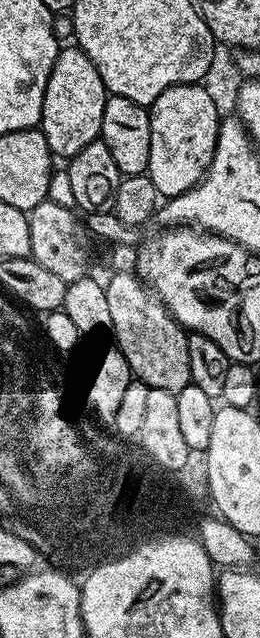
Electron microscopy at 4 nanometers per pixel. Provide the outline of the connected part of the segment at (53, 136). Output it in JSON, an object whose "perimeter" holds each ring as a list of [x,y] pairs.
{"perimeter":[[[78,47],[61,48],[54,59],[54,71],[46,83],[46,95],[42,99],[42,115],[39,130],[46,135],[46,143],[57,158],[71,159],[86,147],[86,143],[100,137],[102,111],[106,111],[109,92],[104,88],[98,67]]]}

